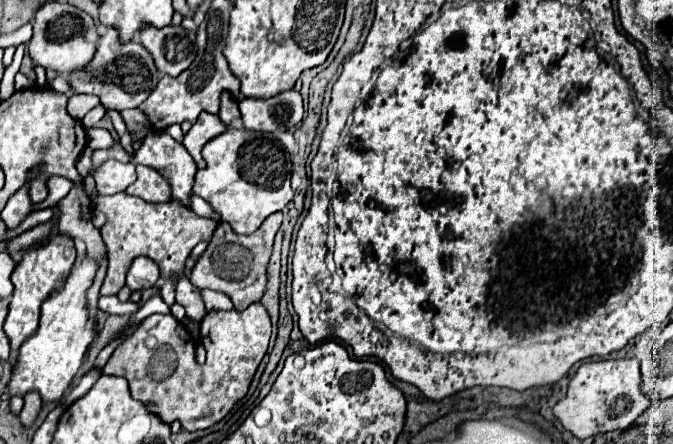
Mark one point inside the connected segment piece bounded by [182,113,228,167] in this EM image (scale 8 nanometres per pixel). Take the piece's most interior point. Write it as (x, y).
(208, 125)

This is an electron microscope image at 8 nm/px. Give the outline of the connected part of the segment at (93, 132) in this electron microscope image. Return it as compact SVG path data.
M90 128L86 130L87 146L92 150L110 149L116 141L109 131L100 128Z

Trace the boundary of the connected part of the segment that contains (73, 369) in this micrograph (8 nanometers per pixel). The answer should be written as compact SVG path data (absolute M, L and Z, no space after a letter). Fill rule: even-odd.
M86 257L80 263L80 267L74 267L70 271L64 289L52 293L42 303L40 327L36 335L26 339L18 351L16 365L12 367L12 375L6 385L8 395L24 397L30 391L38 391L42 403L58 403L62 399L72 377L78 373L82 365L86 347L94 339L94 325L86 311L86 289L92 285L94 273L96 273L96 263Z

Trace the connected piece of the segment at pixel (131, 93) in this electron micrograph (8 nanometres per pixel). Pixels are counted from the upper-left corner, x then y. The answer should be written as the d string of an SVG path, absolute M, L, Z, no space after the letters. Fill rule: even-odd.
M108 29L108 33L100 37L96 55L90 65L66 75L66 79L70 81L74 93L98 95L106 109L124 111L128 107L138 107L140 103L144 103L152 89L156 89L156 81L160 79L160 75L152 61L152 55L148 53L148 49L144 49L144 45L136 41L124 43L116 29Z

